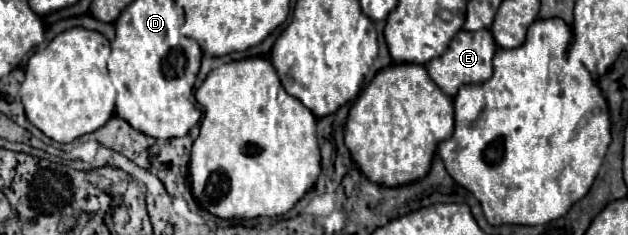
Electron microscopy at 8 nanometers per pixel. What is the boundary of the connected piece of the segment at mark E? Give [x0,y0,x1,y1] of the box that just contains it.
[425,30,497,96]

